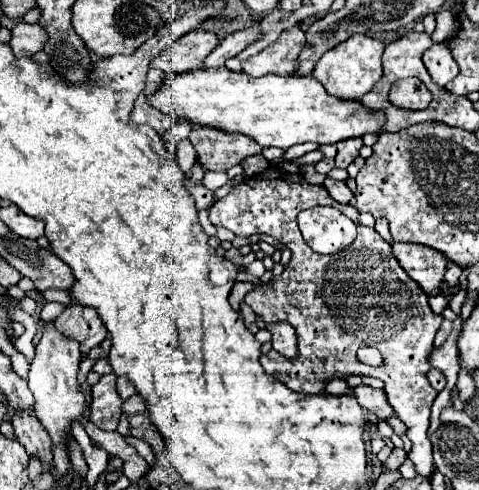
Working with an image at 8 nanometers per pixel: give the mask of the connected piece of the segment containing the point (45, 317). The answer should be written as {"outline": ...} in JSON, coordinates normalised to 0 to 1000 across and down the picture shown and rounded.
{"outline":[[[98,616],[86,635],[86,649],[94,657],[113,655],[117,643],[134,631],[134,622],[121,616]]]}

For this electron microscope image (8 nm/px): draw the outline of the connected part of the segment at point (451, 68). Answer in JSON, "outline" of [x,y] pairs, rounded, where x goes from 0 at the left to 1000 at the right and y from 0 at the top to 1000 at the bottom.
{"outline":[[[906,88],[889,108],[885,108],[885,133],[919,178],[927,178],[935,165],[944,165],[956,153],[956,129],[935,104],[931,88]]]}

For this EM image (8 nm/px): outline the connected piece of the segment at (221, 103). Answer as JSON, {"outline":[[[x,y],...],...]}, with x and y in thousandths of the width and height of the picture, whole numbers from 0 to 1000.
{"outline":[[[472,137],[413,141],[413,145],[384,149],[384,153],[351,157],[342,178],[309,202],[326,222],[338,222],[363,243],[384,243],[405,255],[455,259],[476,271],[509,271],[534,284],[547,300],[585,300],[585,304],[601,304],[610,296],[643,292],[643,288],[676,296],[676,292],[706,292],[706,288],[735,284],[735,280],[760,280],[764,271],[797,271],[802,251],[806,251],[802,227],[777,227],[772,218],[747,206],[706,202],[689,194],[660,157],[647,157],[647,153],[643,157],[551,153],[551,157],[530,161],[509,149],[476,145]]]}

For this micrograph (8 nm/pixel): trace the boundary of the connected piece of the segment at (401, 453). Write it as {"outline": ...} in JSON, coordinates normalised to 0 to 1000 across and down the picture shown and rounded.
{"outline":[[[823,916],[818,929],[810,933],[810,941],[797,945],[797,953],[802,953],[802,957],[831,957],[831,953],[843,945],[848,933],[852,933],[852,929],[848,929],[843,916]]]}

